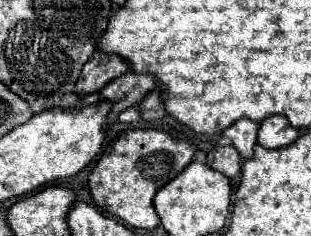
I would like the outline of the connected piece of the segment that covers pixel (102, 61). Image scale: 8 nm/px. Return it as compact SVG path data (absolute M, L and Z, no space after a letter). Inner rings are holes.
M94 51L92 59L82 67L80 79L76 83L76 95L82 99L86 95L98 93L104 85L108 85L112 79L124 75L128 69L130 67L126 61L122 61L122 57L112 57L112 55Z

